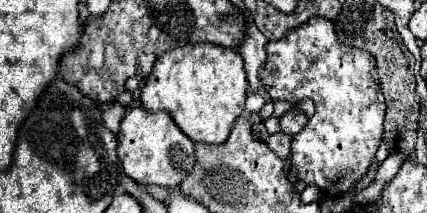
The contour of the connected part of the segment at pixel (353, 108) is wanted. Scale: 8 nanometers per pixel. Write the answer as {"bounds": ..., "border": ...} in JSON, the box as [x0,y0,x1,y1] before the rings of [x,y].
{"bounds":[260,19,384,197],"border":[[[308,19],[302,27],[294,27],[286,39],[274,41],[266,45],[266,61],[260,79],[268,89],[272,99],[286,99],[290,103],[298,103],[302,99],[312,99],[316,113],[310,123],[292,139],[292,165],[296,167],[296,175],[306,185],[318,185],[322,193],[338,197],[346,191],[352,191],[362,175],[368,173],[368,167],[378,151],[382,139],[382,121],[384,121],[384,95],[380,91],[380,83],[374,77],[376,59],[366,51],[356,51],[336,39],[334,23],[326,19]]]}

